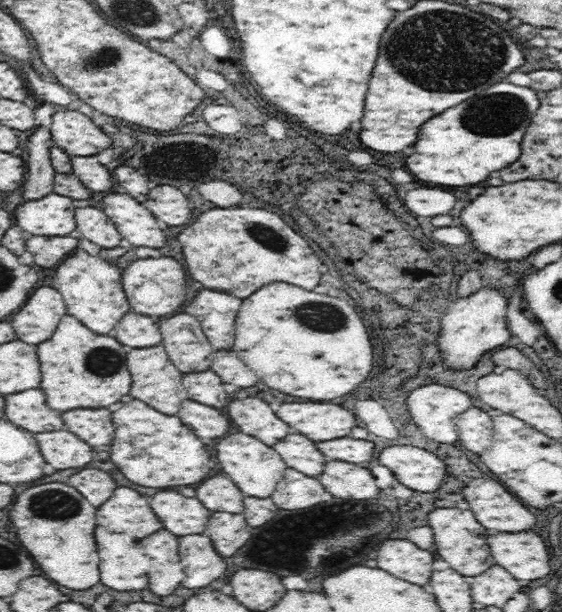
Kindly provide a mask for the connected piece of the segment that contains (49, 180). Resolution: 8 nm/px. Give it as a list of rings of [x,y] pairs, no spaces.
[[[36,127],[38,131],[30,135],[30,159],[26,161],[28,173],[24,181],[24,201],[40,201],[46,195],[54,193],[54,181],[56,181],[56,171],[52,167],[50,159],[50,149],[54,145],[52,141],[52,131],[46,127]]]

